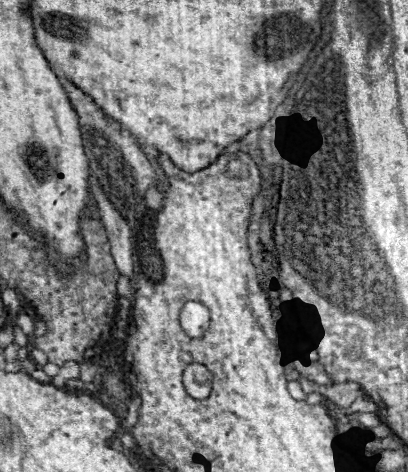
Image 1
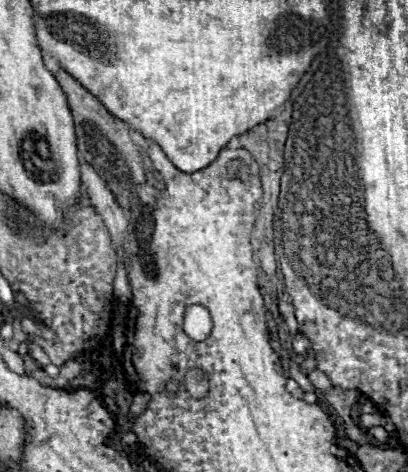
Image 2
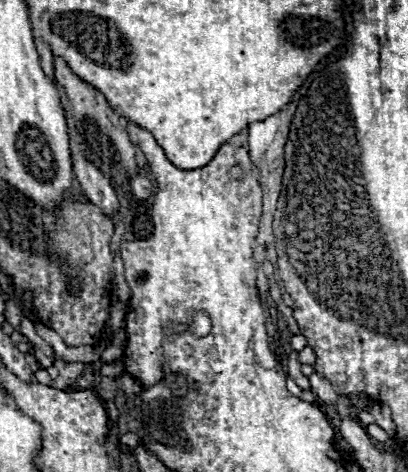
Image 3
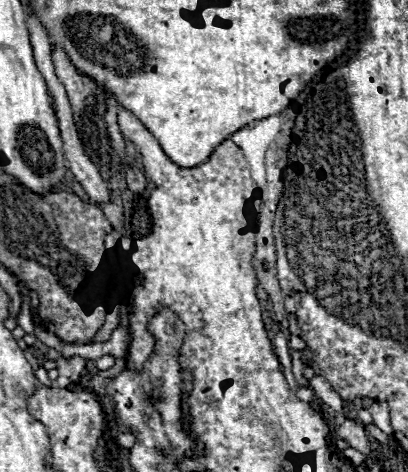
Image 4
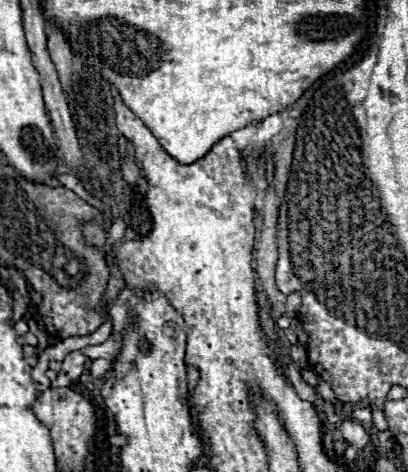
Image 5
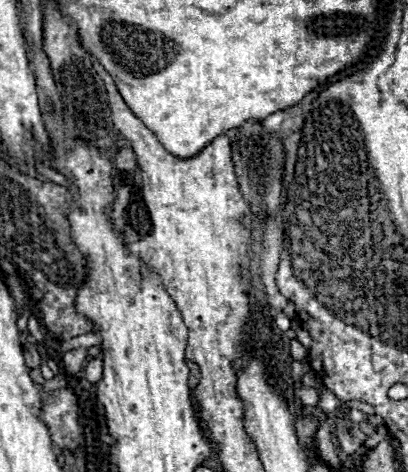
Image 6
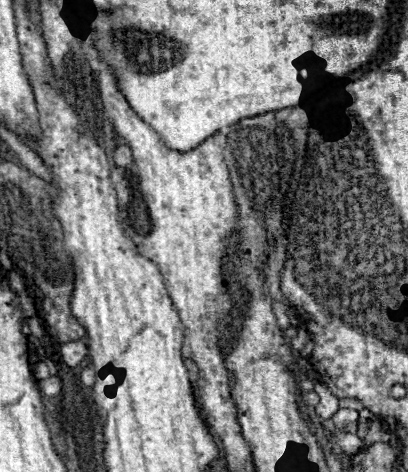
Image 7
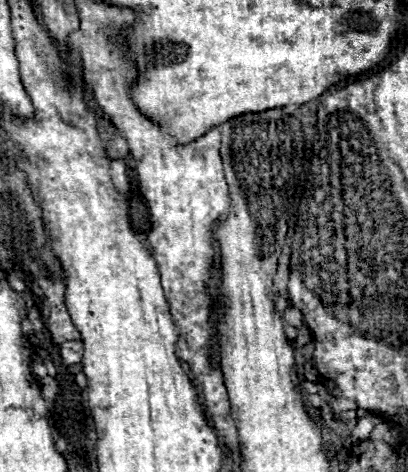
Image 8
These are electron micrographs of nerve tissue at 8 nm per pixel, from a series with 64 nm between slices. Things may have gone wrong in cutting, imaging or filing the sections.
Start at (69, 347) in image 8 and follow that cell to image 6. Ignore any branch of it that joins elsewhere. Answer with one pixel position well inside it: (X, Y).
(73, 359)

